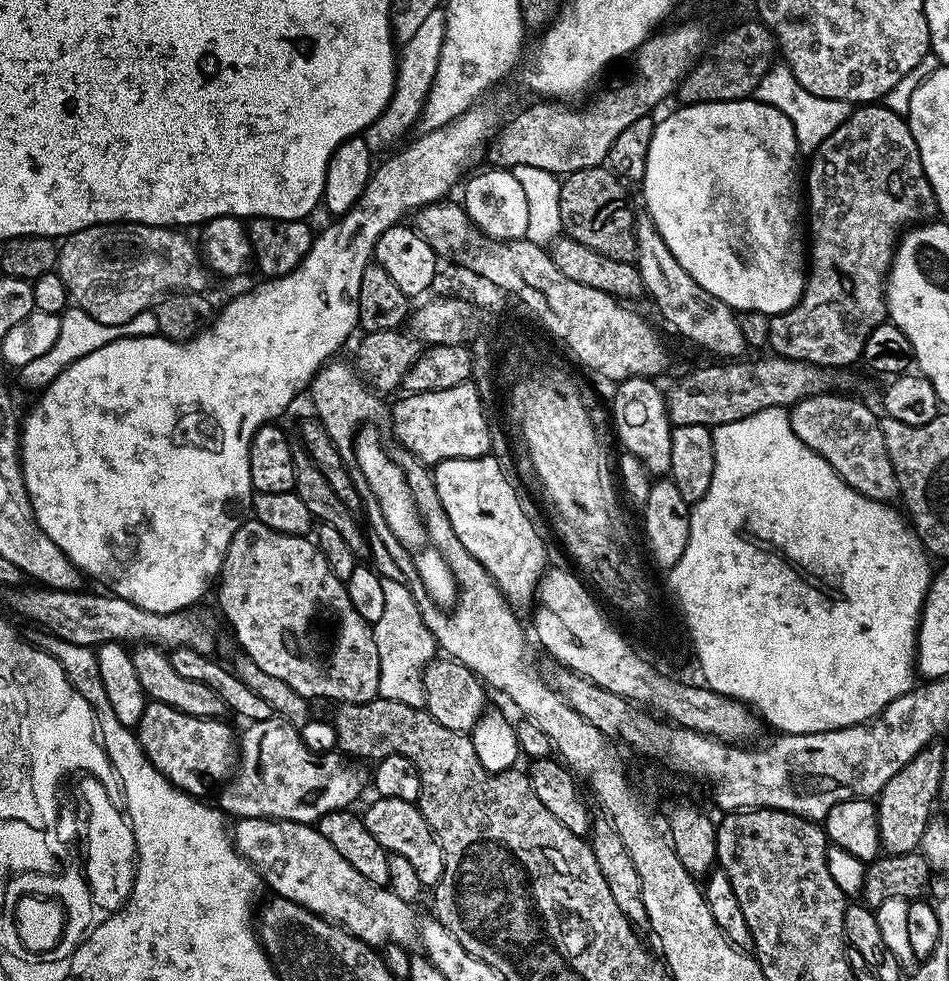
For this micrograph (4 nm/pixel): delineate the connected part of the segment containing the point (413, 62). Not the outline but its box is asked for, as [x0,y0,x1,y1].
[362,7,446,154]

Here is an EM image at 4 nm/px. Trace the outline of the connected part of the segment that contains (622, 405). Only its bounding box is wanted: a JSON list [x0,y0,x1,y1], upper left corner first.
[612,376,673,478]

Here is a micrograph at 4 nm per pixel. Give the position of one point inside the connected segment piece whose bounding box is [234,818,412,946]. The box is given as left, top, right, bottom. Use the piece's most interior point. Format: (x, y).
(303, 867)

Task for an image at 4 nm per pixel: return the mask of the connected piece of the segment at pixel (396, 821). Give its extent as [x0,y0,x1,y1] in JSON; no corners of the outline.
[362,798,444,890]

